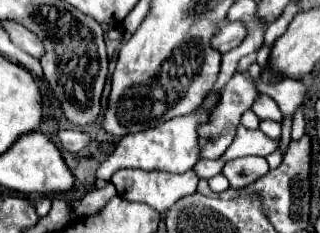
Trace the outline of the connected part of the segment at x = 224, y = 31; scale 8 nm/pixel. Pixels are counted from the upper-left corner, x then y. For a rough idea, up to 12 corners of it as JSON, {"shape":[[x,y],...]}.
{"shape":[[239,21],[223,23],[211,39],[219,53],[235,49],[247,29]]}

